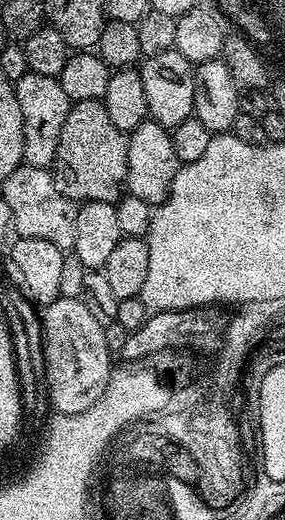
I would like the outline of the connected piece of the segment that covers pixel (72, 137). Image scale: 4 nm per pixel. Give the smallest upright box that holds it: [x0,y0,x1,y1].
[52,100,128,204]

